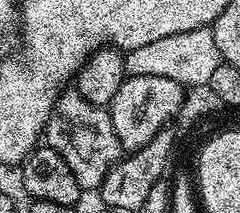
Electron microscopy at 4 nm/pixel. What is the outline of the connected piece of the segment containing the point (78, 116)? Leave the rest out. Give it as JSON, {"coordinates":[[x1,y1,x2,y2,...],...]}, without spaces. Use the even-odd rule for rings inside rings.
{"coordinates":[[66,89,58,96,57,105,46,123,44,141,56,149,72,169,72,177,78,179,83,192,97,192,109,171,123,156,122,146,112,126,107,108,92,105,84,100,76,89]]}

